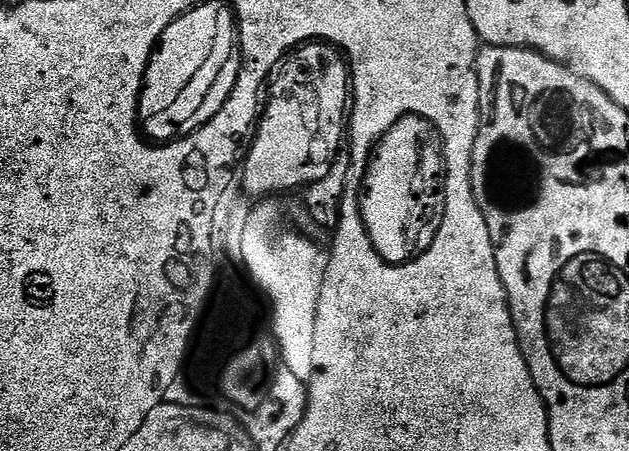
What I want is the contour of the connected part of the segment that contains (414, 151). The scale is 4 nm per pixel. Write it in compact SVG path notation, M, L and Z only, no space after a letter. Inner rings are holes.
M401 116L383 131L366 169L360 207L372 246L389 264L417 260L430 249L446 213L446 190L442 137L425 116Z

